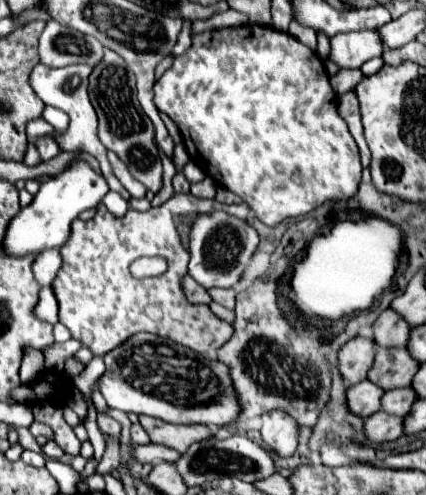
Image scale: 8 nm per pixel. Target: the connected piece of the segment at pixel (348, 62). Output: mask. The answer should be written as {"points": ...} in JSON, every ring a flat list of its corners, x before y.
{"points":[[379,31,339,33,331,39,331,61,343,69,359,69,365,61,381,57,383,41]]}

